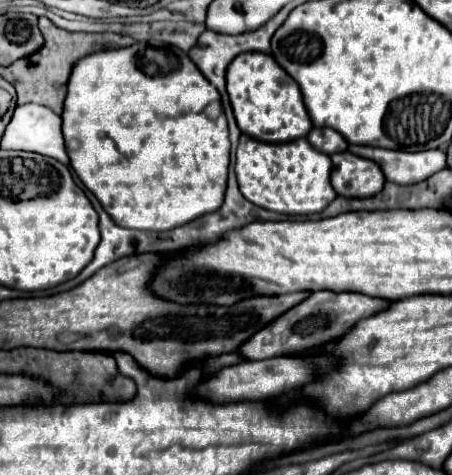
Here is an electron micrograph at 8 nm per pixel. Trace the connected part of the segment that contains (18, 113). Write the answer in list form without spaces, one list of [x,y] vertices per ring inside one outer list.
[[[27,103],[27,105],[19,105],[13,113],[11,123],[7,125],[3,139],[1,139],[1,149],[21,149],[21,151],[33,151],[33,153],[41,153],[47,157],[53,157],[61,163],[69,163],[67,157],[67,149],[65,149],[65,139],[61,133],[61,117],[55,115],[51,109],[37,105],[37,103]]]

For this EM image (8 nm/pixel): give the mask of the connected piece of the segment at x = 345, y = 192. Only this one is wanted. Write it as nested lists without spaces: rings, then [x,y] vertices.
[[[349,151],[331,155],[331,185],[341,197],[371,197],[385,185],[383,171],[375,161],[357,157]]]

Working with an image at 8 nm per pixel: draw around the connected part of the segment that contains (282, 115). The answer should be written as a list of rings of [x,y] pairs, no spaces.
[[[241,53],[235,57],[227,69],[227,93],[241,133],[253,139],[265,143],[287,143],[305,137],[313,127],[299,85],[267,53]]]

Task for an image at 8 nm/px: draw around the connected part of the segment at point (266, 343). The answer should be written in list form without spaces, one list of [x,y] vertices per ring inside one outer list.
[[[315,291],[299,305],[291,307],[277,319],[273,319],[265,329],[259,329],[259,333],[251,335],[251,341],[243,343],[237,353],[243,359],[259,361],[259,359],[271,359],[285,353],[301,353],[307,349],[315,349],[323,343],[335,341],[343,337],[359,319],[369,317],[383,307],[387,307],[389,301],[367,297],[361,293],[333,293],[333,291]]]

